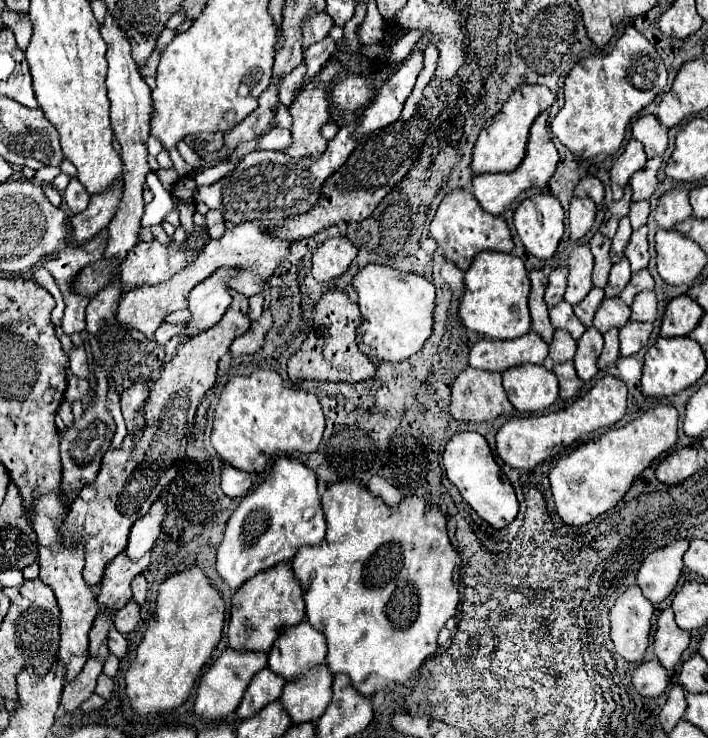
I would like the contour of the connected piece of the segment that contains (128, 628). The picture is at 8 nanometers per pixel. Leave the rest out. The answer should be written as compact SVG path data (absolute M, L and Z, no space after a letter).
M132 600L114 614L114 628L122 634L132 632L138 626L138 622L140 622L140 606Z

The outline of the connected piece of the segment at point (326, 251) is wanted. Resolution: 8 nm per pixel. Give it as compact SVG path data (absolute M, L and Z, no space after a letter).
M330 238L312 256L312 276L320 284L330 286L334 278L340 278L352 266L356 254L358 250L348 238Z

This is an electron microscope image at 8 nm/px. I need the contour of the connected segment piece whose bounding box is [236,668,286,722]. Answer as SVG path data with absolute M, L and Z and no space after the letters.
M268 668L260 670L260 672L252 678L252 682L250 682L250 686L248 686L248 690L246 690L246 694L244 694L238 710L236 710L238 722L244 722L244 720L252 718L252 716L258 714L258 710L262 710L266 704L276 702L276 700L282 696L284 684L286 684L284 678L276 676L276 674L270 672Z

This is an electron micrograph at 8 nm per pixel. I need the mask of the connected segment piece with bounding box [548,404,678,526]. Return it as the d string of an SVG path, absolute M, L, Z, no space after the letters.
M654 406L624 428L614 428L582 444L572 454L560 458L550 468L550 486L560 518L568 526L582 526L604 514L624 498L634 478L650 466L654 458L668 452L678 442L678 412L674 406Z

